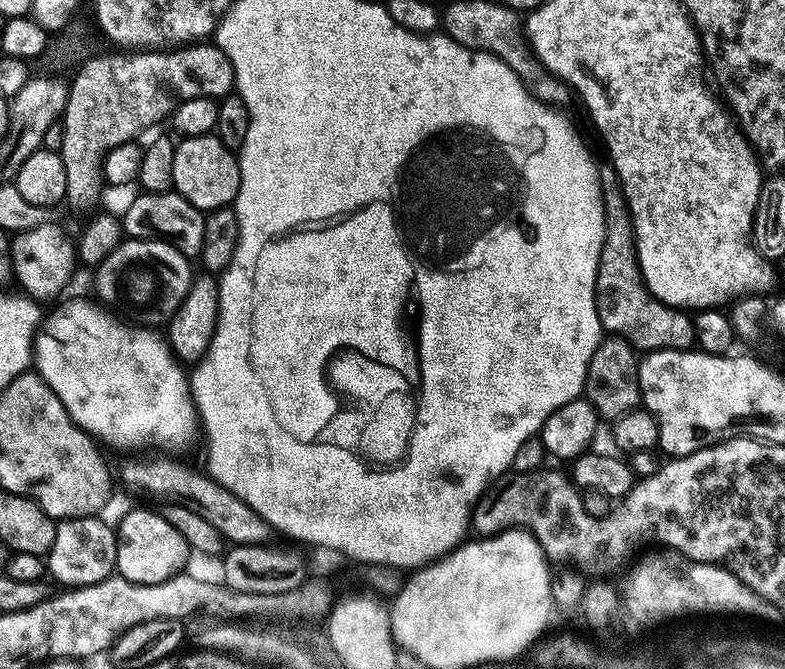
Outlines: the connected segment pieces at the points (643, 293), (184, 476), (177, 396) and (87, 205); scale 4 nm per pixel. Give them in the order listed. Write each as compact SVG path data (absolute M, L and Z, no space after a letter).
M611 166L600 169L600 189L604 192L604 245L598 262L598 278L596 279L596 309L600 319L601 329L613 337L627 340L636 350L645 353L655 352L658 348L678 348L688 350L696 344L696 325L693 317L687 311L679 308L669 308L662 303L646 286L642 278L640 263L636 257L636 235L632 225L632 215L624 192L620 189L620 179Z
M168 458L161 459L162 462L152 462L150 464L136 464L128 472L128 480L132 484L137 484L140 488L146 488L158 496L168 496L164 498L175 498L180 502L187 502L191 507L199 512L214 530L229 545L237 544L263 544L267 545L274 530L253 510L246 502L242 502L240 496L232 493L232 489L224 488L211 475L202 476L186 468L182 464L174 464Z
M68 300L41 319L32 341L35 371L58 394L76 425L101 445L109 444L124 452L144 452L147 448L164 452L160 454L186 451L202 425L192 401L192 385L185 365L177 360L167 339L156 333L159 331L125 322L103 303L92 300Z
M192 42L187 46L177 47L175 50L112 50L109 56L96 56L93 60L85 59L83 63L75 69L76 77L70 80L68 84L68 101L64 107L62 117L62 125L64 124L64 133L60 132L58 136L58 151L62 162L66 166L66 194L64 200L76 212L88 212L93 207L99 205L100 196L104 193L104 159L106 154L110 154L110 150L114 150L114 146L122 146L123 144L131 144L143 134L147 128L152 128L155 124L160 124L169 119L176 110L179 101L189 100L190 98L198 98L199 96L210 96L213 98L223 98L233 91L236 75L230 66L230 62L226 58L226 54L222 49L217 48L212 42Z

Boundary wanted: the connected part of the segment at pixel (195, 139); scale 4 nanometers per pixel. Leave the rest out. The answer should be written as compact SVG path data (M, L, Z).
M186 136L176 144L173 189L186 202L207 214L214 208L229 207L240 185L240 162L237 153L223 144L219 136Z

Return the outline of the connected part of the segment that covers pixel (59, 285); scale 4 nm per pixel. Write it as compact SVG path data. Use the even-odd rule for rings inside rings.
M41 222L25 232L17 232L11 237L12 241L12 275L15 283L21 284L23 291L37 302L52 300L72 280L72 271L78 268L78 252L74 247L74 240L67 236L56 224Z

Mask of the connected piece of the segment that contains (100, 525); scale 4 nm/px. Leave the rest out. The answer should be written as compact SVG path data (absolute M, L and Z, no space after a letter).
M83 516L57 523L54 534L54 546L48 551L46 568L60 584L72 588L83 588L86 584L97 584L116 572L116 533L113 525L108 525L100 516Z

